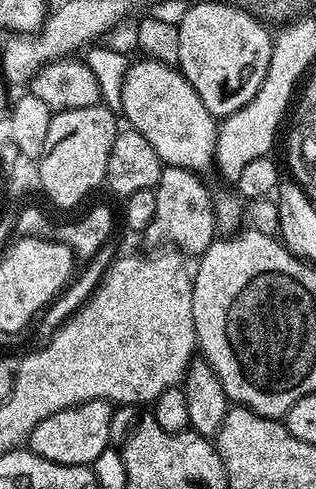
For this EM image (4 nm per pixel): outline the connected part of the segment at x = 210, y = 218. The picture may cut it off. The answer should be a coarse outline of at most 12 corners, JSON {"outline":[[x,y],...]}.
{"outline":[[164,167],[155,246],[198,258],[217,239],[215,200],[196,173]]}

